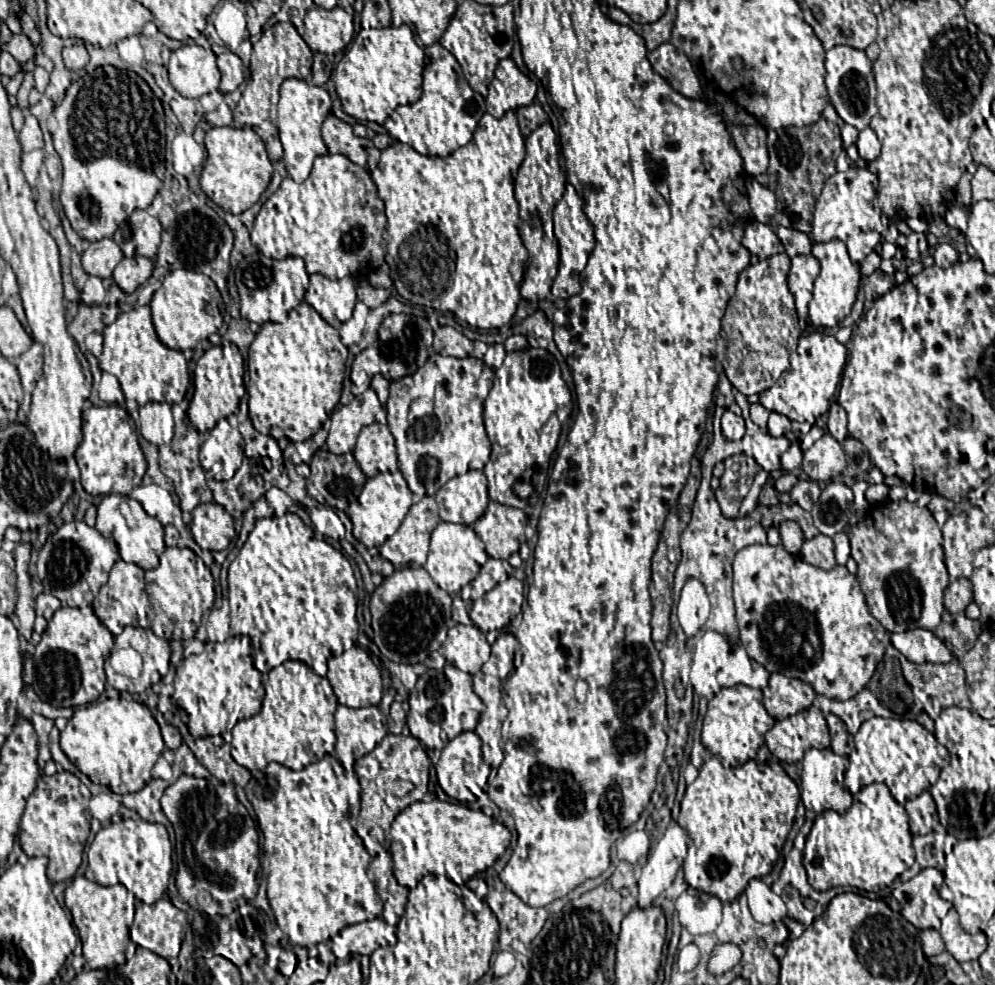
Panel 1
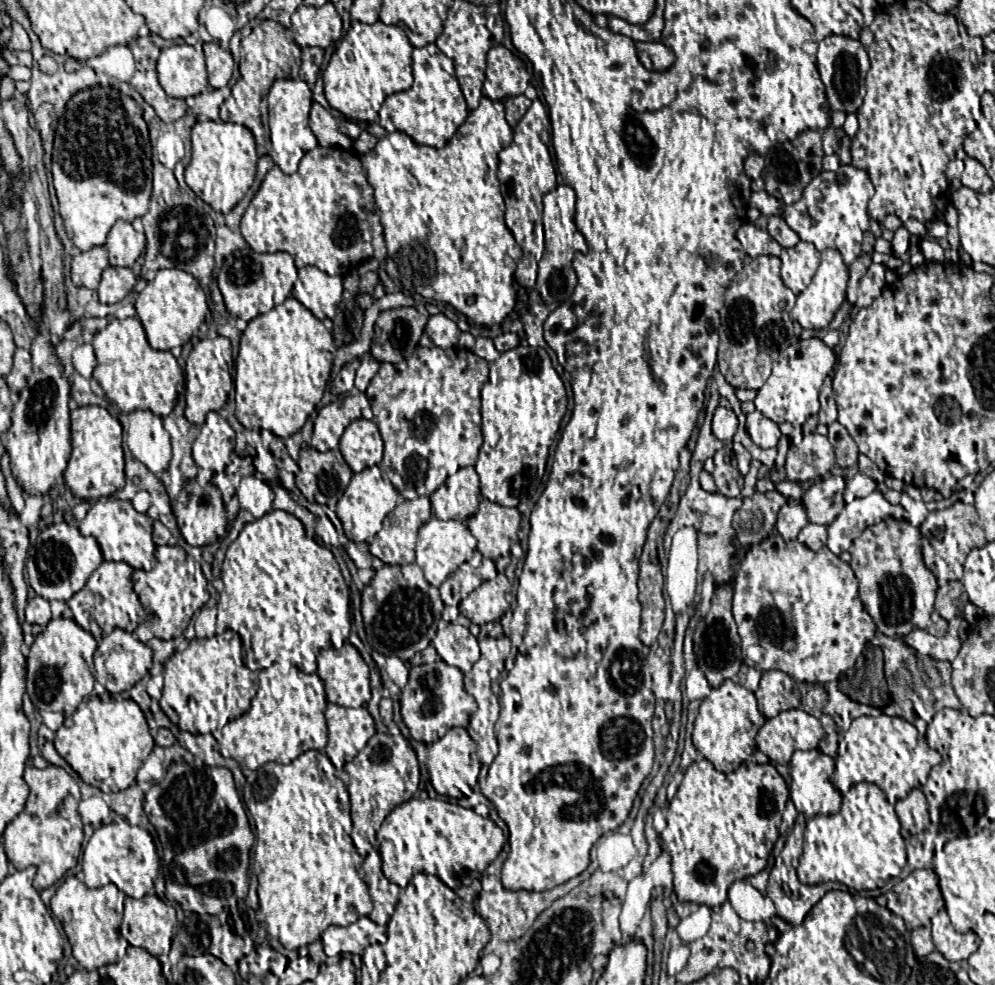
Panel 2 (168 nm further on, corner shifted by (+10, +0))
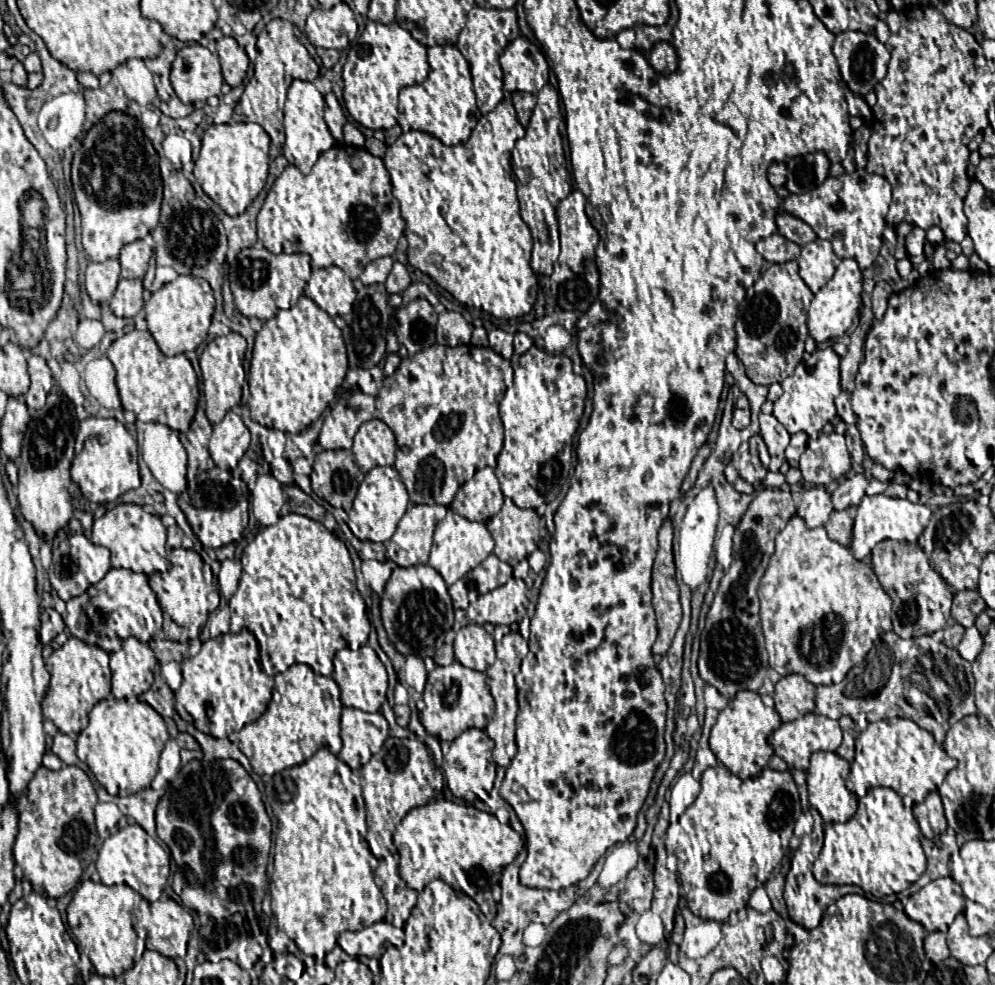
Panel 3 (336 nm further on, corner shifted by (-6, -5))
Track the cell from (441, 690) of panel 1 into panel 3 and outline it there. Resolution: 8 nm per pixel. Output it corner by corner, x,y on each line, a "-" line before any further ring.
458,661
448,667
436,667
432,673
428,673
422,701
422,723
426,731
440,741
452,741
470,727
484,729
490,721
490,715
494,713
494,701
486,685
486,673
468,669

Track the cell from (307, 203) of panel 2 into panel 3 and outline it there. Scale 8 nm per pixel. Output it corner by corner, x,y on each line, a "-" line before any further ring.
334,145
318,157
308,175
302,175
294,165
288,165
282,171
264,199
256,225
258,239
272,253
308,253
312,257
312,267
336,265
348,273
350,279
358,279
370,261
394,255
406,223
402,221
398,201
392,195
390,175
384,161
364,147

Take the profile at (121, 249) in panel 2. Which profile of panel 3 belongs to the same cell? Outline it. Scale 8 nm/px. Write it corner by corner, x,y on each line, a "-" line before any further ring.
134,241
124,245
124,249
120,251
120,267
122,267
120,277
142,279
148,269
150,255
152,255
152,249
144,241

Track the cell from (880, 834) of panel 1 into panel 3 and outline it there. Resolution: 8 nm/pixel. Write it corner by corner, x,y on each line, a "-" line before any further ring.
859,735
846,782
848,790
862,798
858,811
846,823
830,823
824,827
824,847
820,857
814,861
812,871
820,883
858,885
878,899
900,893
918,881
926,869
926,855
920,845
920,827
914,819
912,808
904,806
902,797
896,791
880,785
876,777
876,761
868,761
862,749
866,747
860,743

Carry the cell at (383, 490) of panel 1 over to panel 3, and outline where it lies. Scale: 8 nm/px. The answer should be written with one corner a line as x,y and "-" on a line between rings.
374,467
366,473
364,481
358,487
354,505
348,511
348,517
350,517
348,527
362,541
384,543
394,535
398,521
406,513
406,507
408,507
408,491
400,475
396,473
396,469
394,467

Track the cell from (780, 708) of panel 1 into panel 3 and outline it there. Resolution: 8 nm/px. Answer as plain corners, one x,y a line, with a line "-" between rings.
786,675
776,683
774,703
780,719
794,721
806,713
814,711
816,687
800,675

